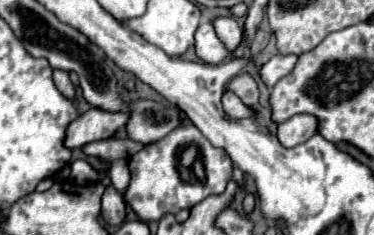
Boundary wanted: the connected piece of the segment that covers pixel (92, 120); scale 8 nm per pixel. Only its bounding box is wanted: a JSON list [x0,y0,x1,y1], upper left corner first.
[66,109,130,149]

